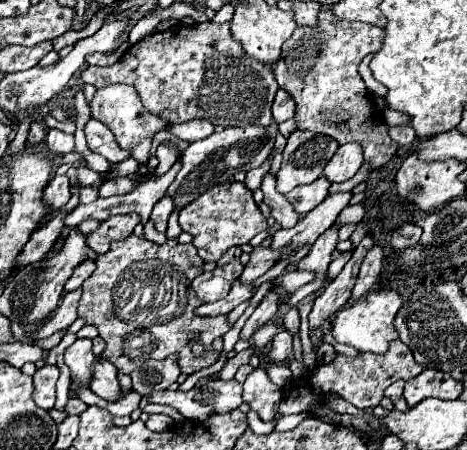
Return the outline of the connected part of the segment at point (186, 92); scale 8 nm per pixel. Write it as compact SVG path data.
M213 21L155 31L131 45L115 65L87 67L81 79L97 89L113 83L133 85L143 107L169 123L207 119L223 127L261 125L267 129L273 121L271 105L279 89L273 67L247 57L239 41L231 37L229 23L217 25Z

